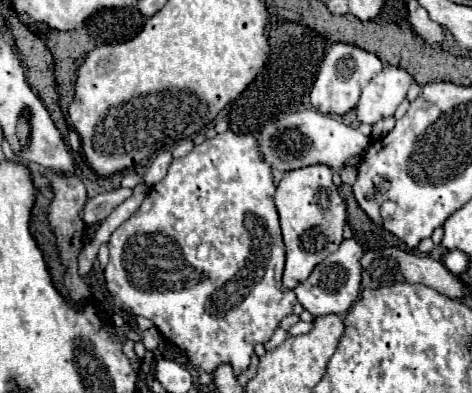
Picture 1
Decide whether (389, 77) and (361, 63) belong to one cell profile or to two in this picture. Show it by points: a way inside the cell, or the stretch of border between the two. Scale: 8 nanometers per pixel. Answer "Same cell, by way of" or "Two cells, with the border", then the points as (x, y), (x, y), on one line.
Two cells, with the border (355, 109), (358, 100), (360, 99), (361, 91), (373, 80), (373, 77), (377, 76), (377, 73), (381, 72), (381, 69), (383, 69), (384, 64)

